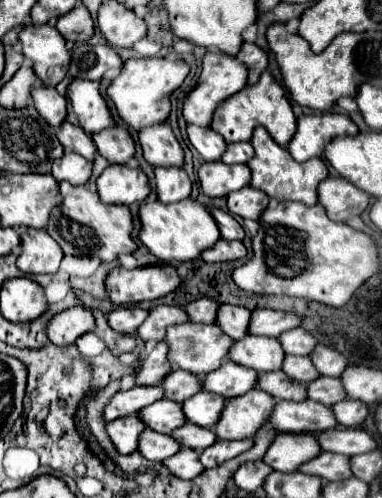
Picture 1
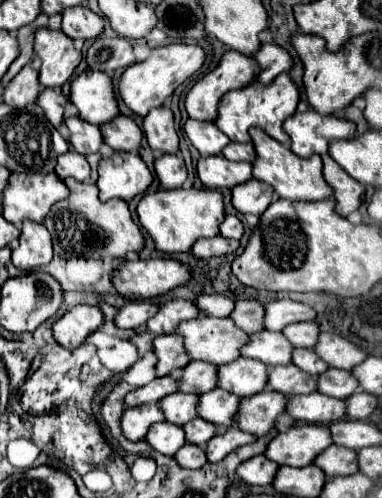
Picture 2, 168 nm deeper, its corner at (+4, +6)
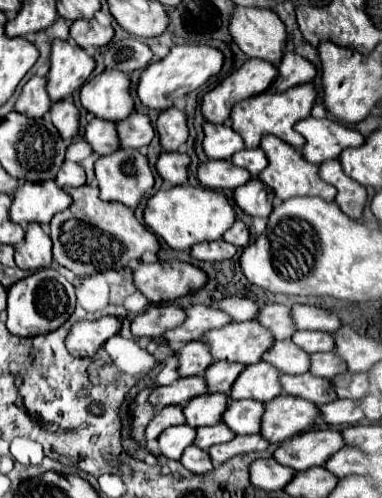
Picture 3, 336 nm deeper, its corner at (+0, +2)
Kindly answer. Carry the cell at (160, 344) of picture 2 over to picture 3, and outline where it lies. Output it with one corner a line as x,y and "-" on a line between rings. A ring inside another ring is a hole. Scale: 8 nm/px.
203,341
187,343
177,353
177,359
179,359
179,373
181,373
181,377
201,375
213,363
213,357
209,353
209,345
203,343

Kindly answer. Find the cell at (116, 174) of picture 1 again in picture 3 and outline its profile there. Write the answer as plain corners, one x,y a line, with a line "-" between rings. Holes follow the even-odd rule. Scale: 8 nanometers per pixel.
117,149
111,155
99,157
95,161
95,177
103,201
119,201
133,209
153,187
147,157
137,149

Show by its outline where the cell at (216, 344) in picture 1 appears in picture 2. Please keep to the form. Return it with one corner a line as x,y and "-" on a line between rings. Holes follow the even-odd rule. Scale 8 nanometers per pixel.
205,315
181,321
177,325
177,335
183,337
185,351
191,359
211,365
223,365
237,359
241,345
249,341
249,335
237,329
227,317
213,319

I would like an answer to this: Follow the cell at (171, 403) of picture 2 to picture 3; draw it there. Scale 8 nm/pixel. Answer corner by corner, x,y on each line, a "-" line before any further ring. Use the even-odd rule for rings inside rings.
207,393
201,397
195,397
183,407
187,425
191,427
205,427
205,425
217,425
221,423
221,417
227,409
229,395
227,393

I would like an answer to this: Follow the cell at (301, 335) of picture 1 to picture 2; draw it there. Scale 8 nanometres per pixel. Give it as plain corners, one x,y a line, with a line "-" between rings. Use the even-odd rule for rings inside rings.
307,321
307,323
293,323
287,325
283,335
289,339
289,343
293,347
313,347
317,343
317,335
319,335
319,325
315,321

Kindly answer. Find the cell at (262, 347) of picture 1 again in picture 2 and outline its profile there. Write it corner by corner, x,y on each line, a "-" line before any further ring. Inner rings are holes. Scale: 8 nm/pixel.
259,331
249,337
249,343
241,347
243,357
259,359
265,365
289,365
291,363
293,345
285,339
283,333
273,331

